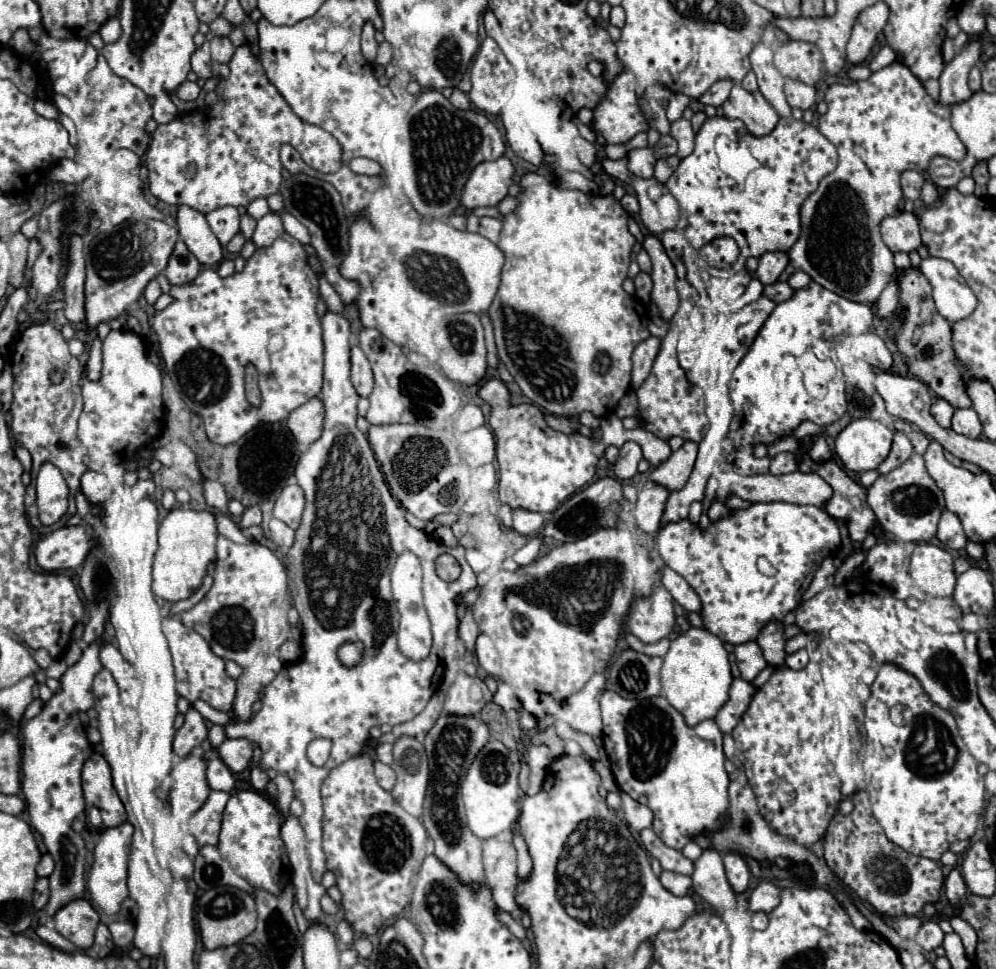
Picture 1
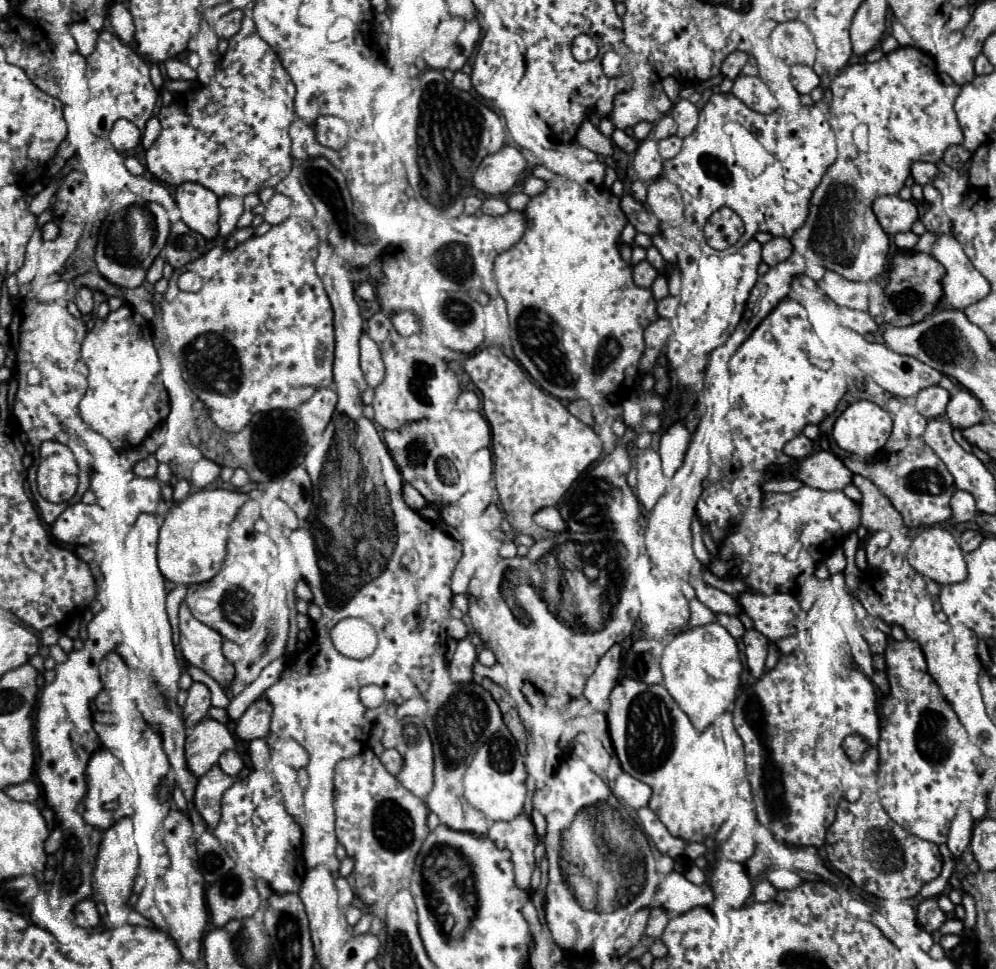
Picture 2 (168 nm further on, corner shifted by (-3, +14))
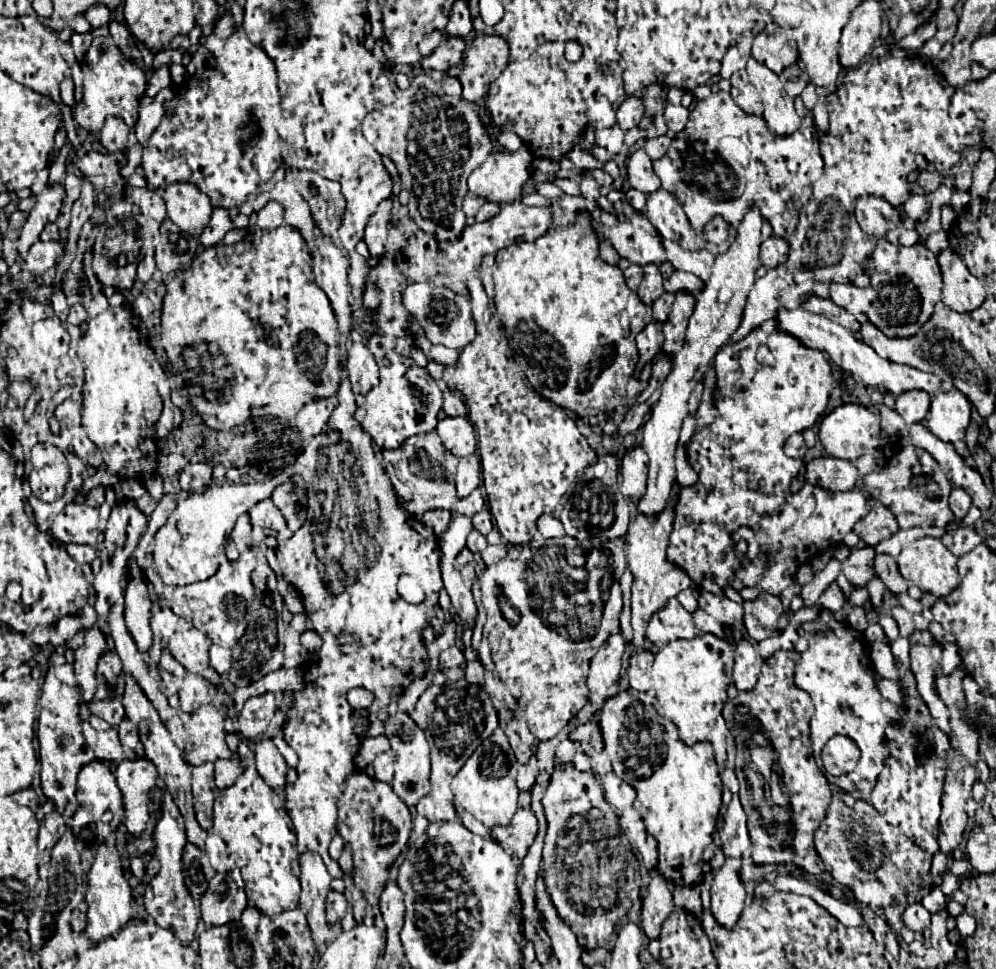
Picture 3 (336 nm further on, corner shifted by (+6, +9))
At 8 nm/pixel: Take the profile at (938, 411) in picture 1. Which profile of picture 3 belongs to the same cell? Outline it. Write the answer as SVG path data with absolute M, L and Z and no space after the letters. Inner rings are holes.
M905 390L895 396L895 412L907 422L915 424L927 418L929 398L921 390Z

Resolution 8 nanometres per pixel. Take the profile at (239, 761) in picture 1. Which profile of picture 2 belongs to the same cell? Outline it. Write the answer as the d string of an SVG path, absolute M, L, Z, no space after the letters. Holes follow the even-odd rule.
M258 699L254 701L248 711L236 721L236 737L240 741L252 741L252 739L264 739L270 733L270 717L272 707L268 701Z

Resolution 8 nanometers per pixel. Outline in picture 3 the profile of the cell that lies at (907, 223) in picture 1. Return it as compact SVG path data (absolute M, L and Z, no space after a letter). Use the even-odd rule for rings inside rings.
M859 196L853 216L857 226L869 238L883 238L889 228L899 226L897 212L877 196Z

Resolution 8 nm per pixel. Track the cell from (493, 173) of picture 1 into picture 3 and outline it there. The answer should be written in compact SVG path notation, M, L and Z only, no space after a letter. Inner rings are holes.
M525 150L515 154L493 152L469 174L467 188L471 194L487 202L509 204L521 194L523 184L529 180L527 164L529 154Z

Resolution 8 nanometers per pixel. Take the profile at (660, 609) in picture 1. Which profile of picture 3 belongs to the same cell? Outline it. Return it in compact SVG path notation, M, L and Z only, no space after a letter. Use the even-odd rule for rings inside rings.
M675 598L647 624L647 640L659 648L673 640L691 640L695 634L693 616Z

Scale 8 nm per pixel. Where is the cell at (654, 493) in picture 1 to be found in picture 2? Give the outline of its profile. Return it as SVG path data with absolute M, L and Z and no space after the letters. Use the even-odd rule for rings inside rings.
M652 449L640 451L636 459L636 471L638 471L636 497L646 511L652 511L652 507L656 505L668 483L660 467L660 455Z

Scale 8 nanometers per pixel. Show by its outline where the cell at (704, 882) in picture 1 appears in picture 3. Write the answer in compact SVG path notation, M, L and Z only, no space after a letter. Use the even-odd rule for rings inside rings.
M727 858L725 864L713 874L713 882L709 886L709 912L723 928L731 928L745 906L745 890L743 882L739 880L739 866L739 860Z

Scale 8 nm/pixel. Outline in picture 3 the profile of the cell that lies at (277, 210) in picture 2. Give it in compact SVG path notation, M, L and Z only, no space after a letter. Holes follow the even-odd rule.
M275 200L267 202L259 212L257 212L257 226L271 230L283 224L283 208Z

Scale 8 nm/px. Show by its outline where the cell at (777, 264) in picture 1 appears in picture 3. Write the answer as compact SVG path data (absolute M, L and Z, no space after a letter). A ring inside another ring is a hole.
M769 236L767 240L763 240L763 242L761 242L759 262L761 262L765 268L777 266L777 264L785 262L787 252L789 252L789 244L787 244L787 240L785 240L785 238Z

